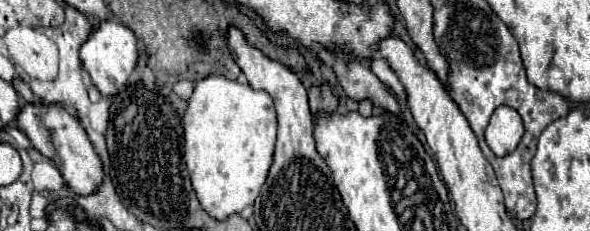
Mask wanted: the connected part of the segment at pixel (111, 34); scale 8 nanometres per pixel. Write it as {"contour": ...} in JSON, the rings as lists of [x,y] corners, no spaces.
{"contour":[[[113,19],[101,21],[99,27],[89,35],[89,39],[81,47],[83,67],[91,75],[95,87],[105,97],[113,97],[113,95],[125,91],[125,87],[129,83],[129,77],[137,67],[137,57],[139,57],[139,51],[137,51],[135,33],[129,27],[125,27],[121,23],[115,23]]]}

